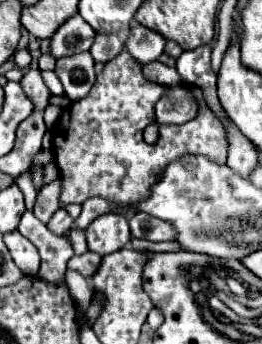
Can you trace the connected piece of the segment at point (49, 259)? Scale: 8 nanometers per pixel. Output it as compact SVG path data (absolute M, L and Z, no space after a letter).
M29 211L23 213L19 233L27 237L41 255L41 267L37 277L45 283L65 283L67 261L73 257L73 249L65 237L57 237Z

